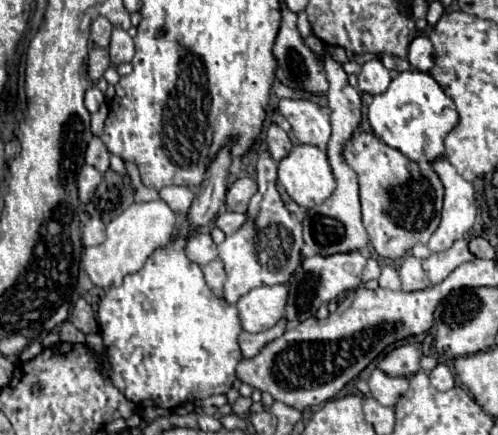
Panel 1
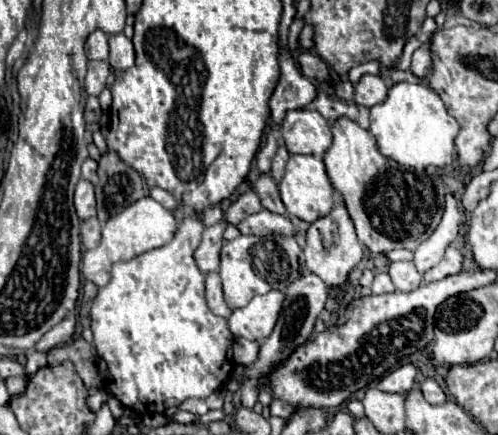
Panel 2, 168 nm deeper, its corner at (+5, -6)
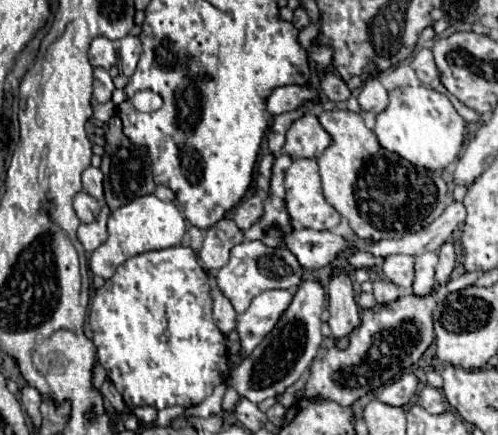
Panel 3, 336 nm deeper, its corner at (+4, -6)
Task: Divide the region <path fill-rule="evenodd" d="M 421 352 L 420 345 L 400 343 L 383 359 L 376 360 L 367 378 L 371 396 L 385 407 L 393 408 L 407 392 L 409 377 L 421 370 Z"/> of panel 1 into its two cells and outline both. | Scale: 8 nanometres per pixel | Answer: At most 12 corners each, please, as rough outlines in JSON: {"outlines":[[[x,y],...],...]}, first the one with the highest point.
{"outlines":[[[400,343],[375,366],[391,377],[421,370],[420,345]],[[376,366],[368,374],[371,396],[389,408],[409,388]]]}

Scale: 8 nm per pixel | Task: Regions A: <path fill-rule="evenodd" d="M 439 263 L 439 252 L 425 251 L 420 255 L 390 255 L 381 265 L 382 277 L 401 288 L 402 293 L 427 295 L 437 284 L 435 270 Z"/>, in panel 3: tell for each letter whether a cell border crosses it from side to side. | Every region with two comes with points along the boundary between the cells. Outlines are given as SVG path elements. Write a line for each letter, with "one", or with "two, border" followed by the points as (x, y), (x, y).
A: two, border (414, 256), (414, 277), (411, 291)

